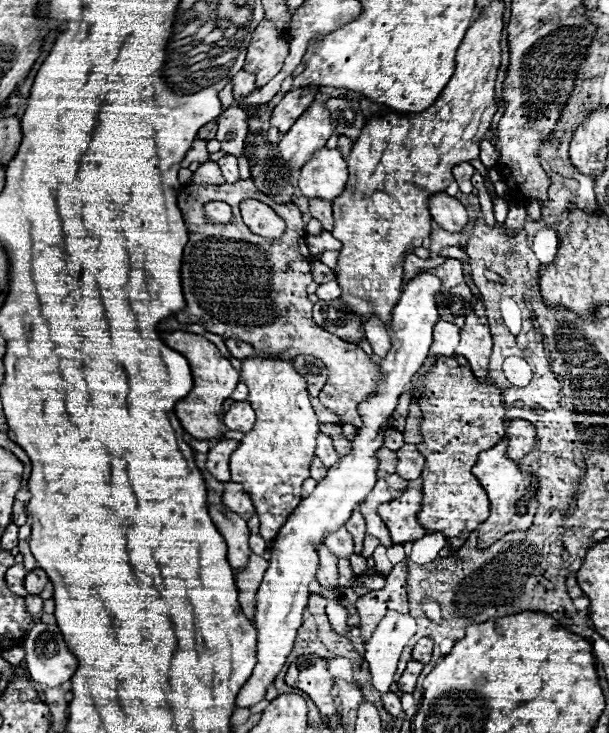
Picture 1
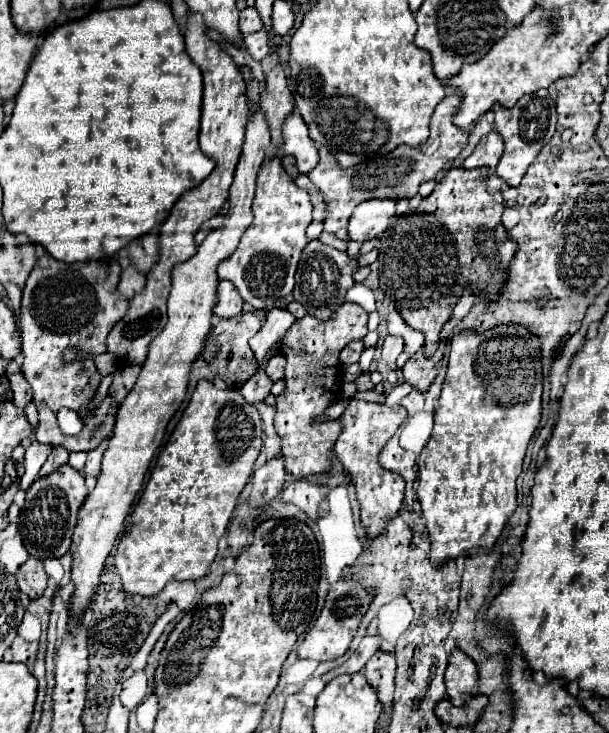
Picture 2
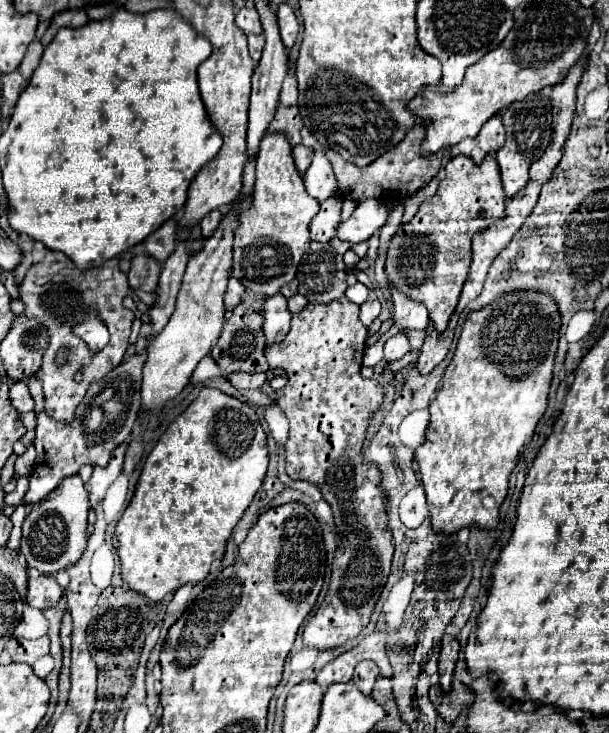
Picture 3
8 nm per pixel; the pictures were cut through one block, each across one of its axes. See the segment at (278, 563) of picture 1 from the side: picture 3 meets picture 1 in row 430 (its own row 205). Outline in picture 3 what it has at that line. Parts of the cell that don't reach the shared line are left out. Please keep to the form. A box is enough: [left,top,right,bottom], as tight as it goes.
[338,200,388,244]

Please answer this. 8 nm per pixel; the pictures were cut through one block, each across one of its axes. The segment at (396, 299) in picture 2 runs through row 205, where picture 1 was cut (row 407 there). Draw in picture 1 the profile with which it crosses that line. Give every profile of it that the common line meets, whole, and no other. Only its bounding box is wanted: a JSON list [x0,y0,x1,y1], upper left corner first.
[416,356,507,552]

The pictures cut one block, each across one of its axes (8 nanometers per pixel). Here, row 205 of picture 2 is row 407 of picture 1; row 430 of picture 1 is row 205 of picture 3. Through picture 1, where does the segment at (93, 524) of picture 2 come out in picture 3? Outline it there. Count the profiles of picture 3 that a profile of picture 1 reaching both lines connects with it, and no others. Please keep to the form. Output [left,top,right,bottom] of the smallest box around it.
[142,198,250,416]

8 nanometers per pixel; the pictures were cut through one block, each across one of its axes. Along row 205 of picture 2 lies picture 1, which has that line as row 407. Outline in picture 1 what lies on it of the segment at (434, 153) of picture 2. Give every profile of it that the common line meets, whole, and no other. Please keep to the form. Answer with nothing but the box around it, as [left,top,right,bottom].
[178,176,380,428]

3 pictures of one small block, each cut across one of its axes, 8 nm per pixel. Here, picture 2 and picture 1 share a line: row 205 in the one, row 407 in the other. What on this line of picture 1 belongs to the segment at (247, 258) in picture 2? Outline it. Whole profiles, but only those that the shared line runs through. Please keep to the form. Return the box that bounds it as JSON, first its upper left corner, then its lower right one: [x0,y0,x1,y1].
[230,354,320,540]

